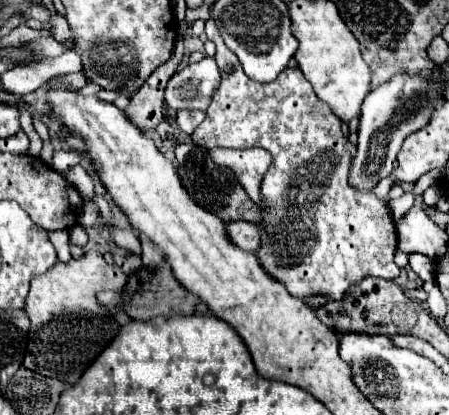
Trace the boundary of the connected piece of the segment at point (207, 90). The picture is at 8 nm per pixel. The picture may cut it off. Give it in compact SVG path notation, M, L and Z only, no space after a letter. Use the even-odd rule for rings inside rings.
M204 57L194 65L180 69L166 87L166 105L174 111L180 109L202 109L210 105L214 89L218 89L220 71L212 57Z

